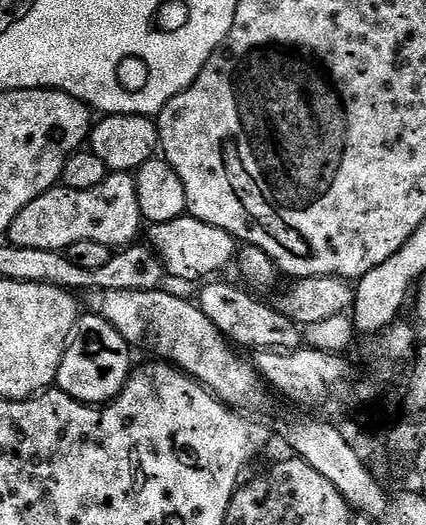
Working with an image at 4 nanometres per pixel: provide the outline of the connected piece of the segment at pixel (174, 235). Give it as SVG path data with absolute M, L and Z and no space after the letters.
M190 215L179 216L170 223L155 224L152 231L154 247L163 259L161 262L165 274L176 281L178 279L194 281L197 277L206 279L215 276L212 274L235 262L240 248L236 238L226 230L208 226Z

